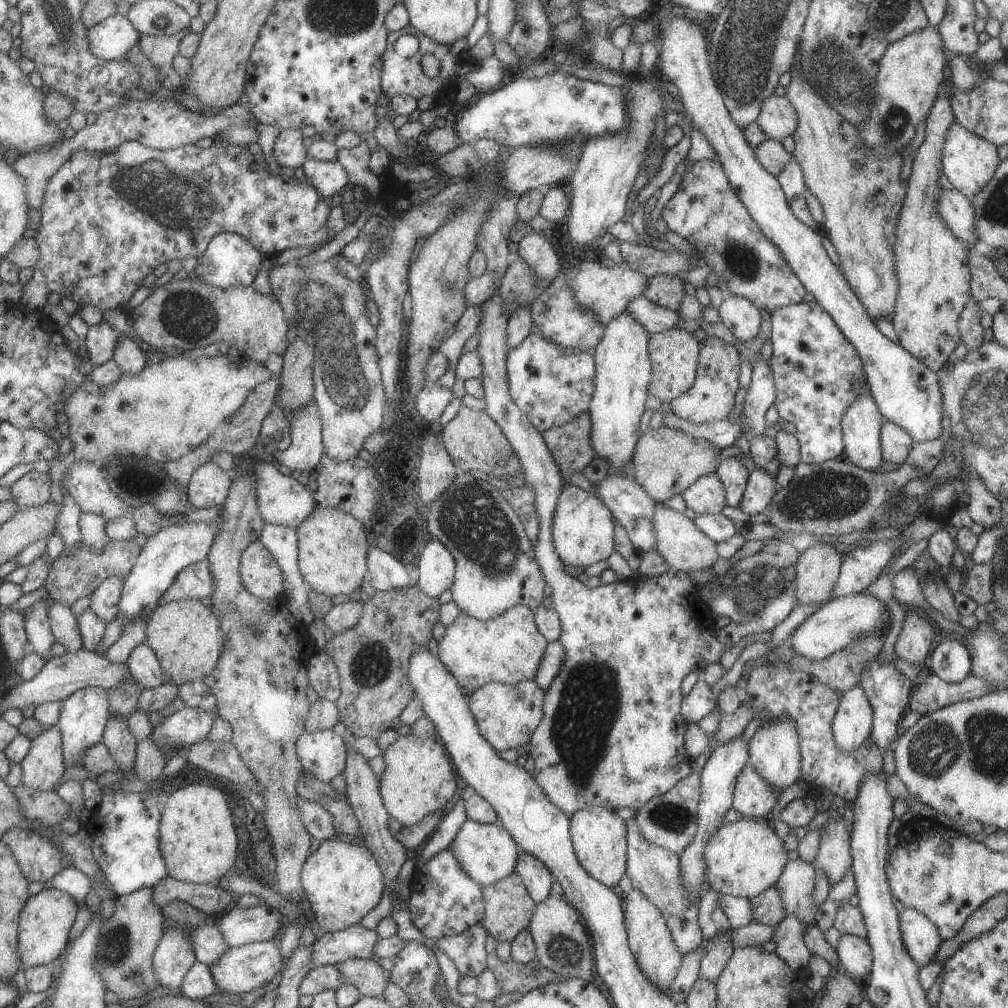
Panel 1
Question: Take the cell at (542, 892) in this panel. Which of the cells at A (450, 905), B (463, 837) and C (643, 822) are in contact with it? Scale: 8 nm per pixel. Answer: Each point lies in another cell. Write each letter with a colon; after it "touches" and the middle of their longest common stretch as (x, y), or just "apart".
A: apart
B: touches (515, 860)
C: apart

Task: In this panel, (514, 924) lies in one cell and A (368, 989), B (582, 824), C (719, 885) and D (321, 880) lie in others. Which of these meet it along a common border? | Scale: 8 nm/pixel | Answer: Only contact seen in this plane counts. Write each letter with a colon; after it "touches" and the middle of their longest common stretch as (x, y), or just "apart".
A: apart
B: apart
C: apart
D: apart

